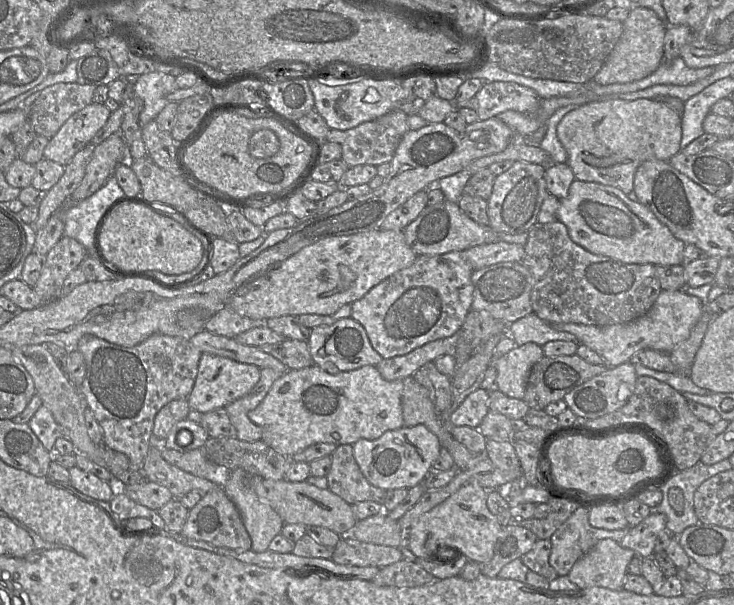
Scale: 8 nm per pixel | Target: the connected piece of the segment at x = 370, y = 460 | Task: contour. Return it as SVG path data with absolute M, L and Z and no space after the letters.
M423 424L389 430L375 440L360 439L353 445L355 460L363 475L384 490L410 489L423 482L440 454L440 441Z

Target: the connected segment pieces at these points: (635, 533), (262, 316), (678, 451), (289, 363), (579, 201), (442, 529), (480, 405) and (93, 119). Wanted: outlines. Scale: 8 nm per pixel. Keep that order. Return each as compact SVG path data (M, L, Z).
M655 510L638 525L629 527L620 545L632 549L640 558L652 557L658 534L666 529L666 516Z
M378 229L325 238L302 248L289 258L269 266L250 278L228 297L225 306L257 323L285 315L331 315L343 305L361 299L371 288L392 274L410 266L417 257L418 255L407 244L404 231Z
M649 376L637 378L633 394L621 408L598 418L577 419L573 426L597 429L618 422L641 423L655 432L666 446L672 464L680 471L700 462L701 456L715 438L712 425L692 413L682 393Z
M285 338L279 343L266 344L259 348L284 363L288 369L301 369L314 365L306 341Z
M575 178L568 196L560 199L557 220L567 227L573 242L591 253L627 264L683 264L686 244L677 239L649 208L631 201L616 187Z
M468 483L459 488L442 503L420 516L405 532L405 544L420 558L436 558L439 550L464 554L478 564L489 562L502 530L501 524L487 507L487 490L478 483Z
M479 387L470 393L459 407L451 414L453 426L477 428L489 412L489 391Z
M91 103L74 113L49 139L44 159L66 166L78 151L91 142L110 115L111 111L99 103Z

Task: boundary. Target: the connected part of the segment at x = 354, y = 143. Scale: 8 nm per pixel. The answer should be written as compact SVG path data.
M394 109L375 120L361 123L348 130L330 129L326 141L341 145L341 159L348 167L364 164L378 166L390 163L400 140L409 131L407 117L408 115L401 109Z

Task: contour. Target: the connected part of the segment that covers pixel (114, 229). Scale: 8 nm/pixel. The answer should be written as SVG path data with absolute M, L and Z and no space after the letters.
M124 202L113 208L98 242L110 265L129 272L156 272L164 276L189 273L203 258L202 242L179 222L169 215L132 202Z

